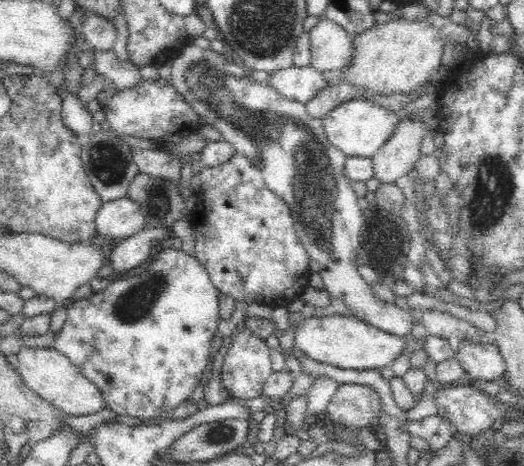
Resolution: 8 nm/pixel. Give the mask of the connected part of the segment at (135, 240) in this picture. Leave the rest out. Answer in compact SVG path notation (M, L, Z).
M145 228L122 241L116 241L107 264L112 266L114 276L124 276L148 259L154 239L157 242L170 239L170 237L174 237L170 229Z

